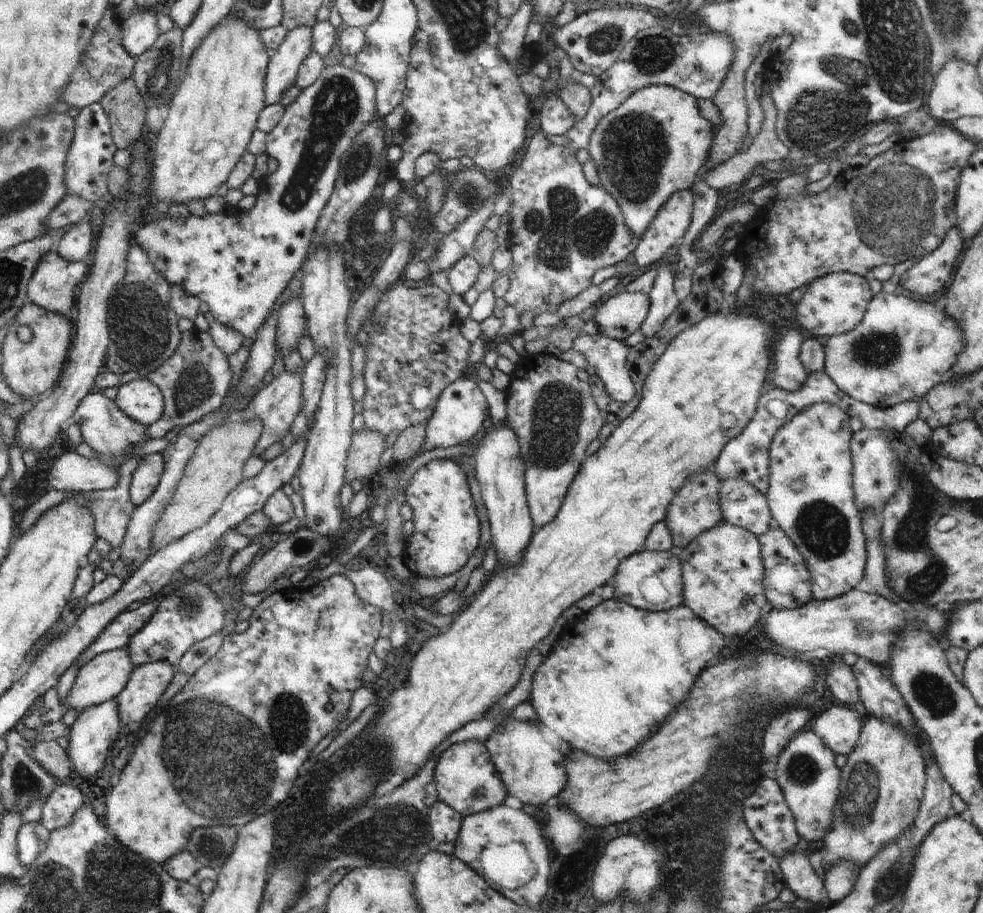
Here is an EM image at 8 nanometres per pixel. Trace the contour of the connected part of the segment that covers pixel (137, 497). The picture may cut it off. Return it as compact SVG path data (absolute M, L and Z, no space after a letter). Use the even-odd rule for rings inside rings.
M160 452L144 454L138 460L129 486L130 500L136 507L146 502L158 486L160 475L164 472L163 462Z

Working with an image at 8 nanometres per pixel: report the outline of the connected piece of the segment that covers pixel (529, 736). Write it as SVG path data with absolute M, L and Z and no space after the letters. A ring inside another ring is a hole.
M506 716L502 723L496 724L494 732L488 736L485 746L490 752L494 766L510 796L516 796L525 805L544 805L552 803L562 788L566 786L565 755L548 742L538 726L531 721L521 721Z

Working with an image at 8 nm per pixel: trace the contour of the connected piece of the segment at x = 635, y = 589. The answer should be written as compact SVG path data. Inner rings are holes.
M643 550L634 553L632 556L620 562L620 566L618 566L617 573L613 577L612 582L614 582L616 588L614 598L647 611L660 612L670 610L671 608L678 608L678 606L682 606L682 602L684 601L682 566L680 566L679 557L674 555L671 551ZM648 576L656 576L656 578L662 582L662 586L668 590L670 598L668 598L664 604L654 606L654 604L650 604L650 602L642 596L640 584L642 584L642 580L648 578Z

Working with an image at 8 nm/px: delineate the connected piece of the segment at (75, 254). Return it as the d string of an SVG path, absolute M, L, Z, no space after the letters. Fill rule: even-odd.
M80 221L64 234L58 244L58 254L68 262L83 261L92 252L92 226Z

